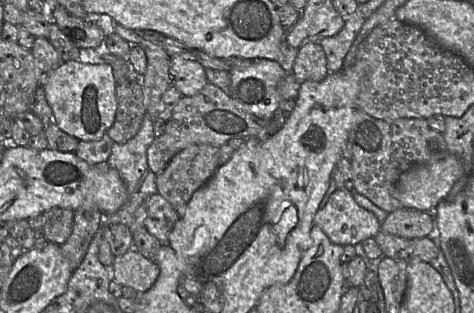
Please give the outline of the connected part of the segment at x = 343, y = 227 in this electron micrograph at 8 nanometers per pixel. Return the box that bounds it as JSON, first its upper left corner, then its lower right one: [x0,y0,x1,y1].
[314,188,381,246]

